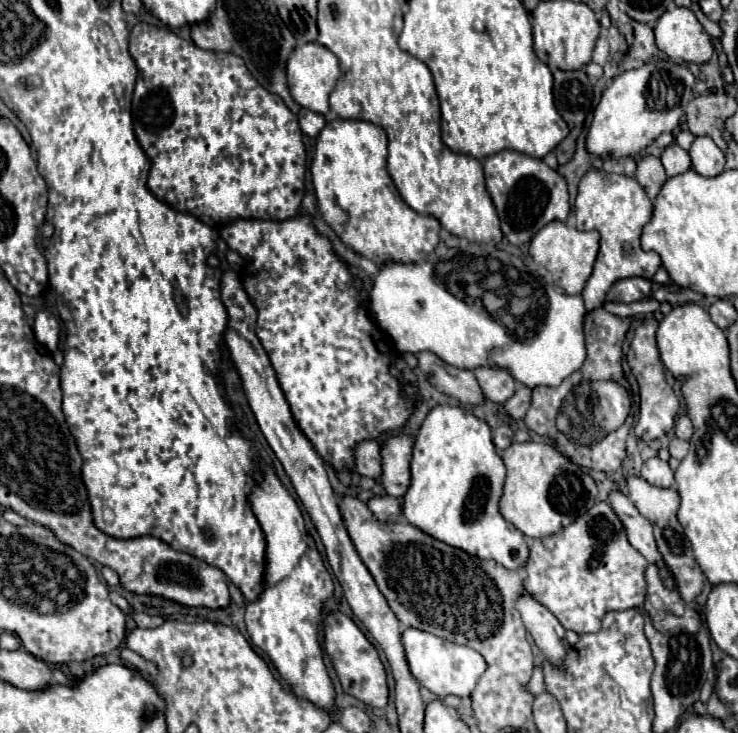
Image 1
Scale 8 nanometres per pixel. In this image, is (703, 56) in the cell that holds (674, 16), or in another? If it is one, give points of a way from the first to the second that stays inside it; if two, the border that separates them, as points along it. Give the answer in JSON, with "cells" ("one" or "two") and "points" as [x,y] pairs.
{"cells":"one","points":[[682,24],[688,40]]}

